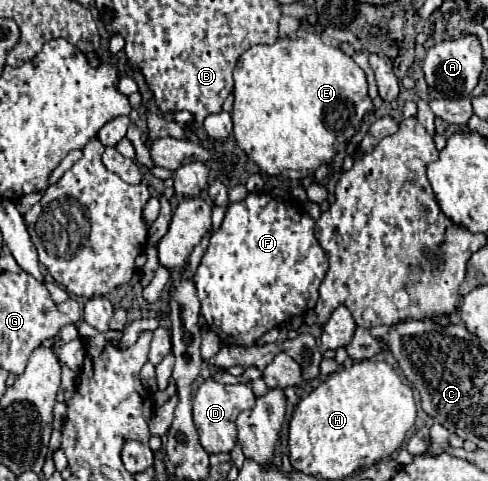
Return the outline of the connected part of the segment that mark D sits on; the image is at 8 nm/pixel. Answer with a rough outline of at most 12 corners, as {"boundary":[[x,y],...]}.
{"boundary":[[206,379],[194,425],[208,453],[236,445],[236,417],[252,409],[250,385]]}

